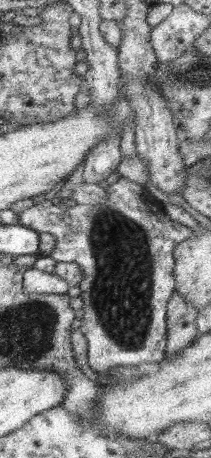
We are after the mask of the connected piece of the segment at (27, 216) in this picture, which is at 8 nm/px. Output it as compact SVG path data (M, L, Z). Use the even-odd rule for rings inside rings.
M120 178L117 183L114 183L114 185L108 185L106 193L106 202L102 203L100 206L84 206L78 204L74 205L74 207L62 210L60 207L53 205L52 201L45 199L44 202L33 205L30 209L26 209L25 211L22 211L22 213L18 214L18 221L20 225L33 229L39 234L44 231L44 233L51 233L54 237L56 237L57 242L55 248L50 254L52 259L55 259L57 262L62 261L62 263L72 263L72 261L74 261L74 263L78 263L84 274L84 279L82 279L79 286L80 290L82 290L79 297L82 298L84 303L82 307L84 310L84 316L81 319L79 331L82 331L84 337L87 339L88 363L97 373L103 372L109 367L128 367L131 365L142 365L142 363L158 364L165 359L165 349L167 344L167 305L169 299L176 290L176 280L174 280L173 274L173 269L175 268L175 259L173 254L174 248L178 243L186 241L187 237L192 237L195 234L193 229L168 219L168 217L164 215L164 209L158 205L159 200L156 200L152 195L146 192L146 189L142 188L142 186L126 178Z

